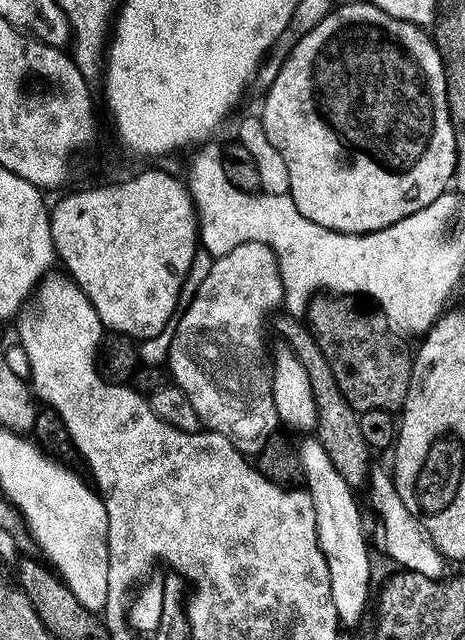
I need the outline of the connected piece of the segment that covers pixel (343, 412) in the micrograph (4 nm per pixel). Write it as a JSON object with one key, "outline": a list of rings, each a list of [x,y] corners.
{"outline":[[[282,316],[278,322],[278,334],[300,360],[300,364],[304,364],[304,372],[308,372],[308,380],[312,383],[312,400],[316,400],[317,440],[350,487],[365,487],[372,469],[372,451],[360,432],[359,411],[354,410],[348,400],[344,400],[344,392],[340,392],[340,384],[336,384],[336,376],[332,376],[332,368],[328,368],[328,360],[324,360],[324,352],[320,352],[320,344],[305,321]]]}

